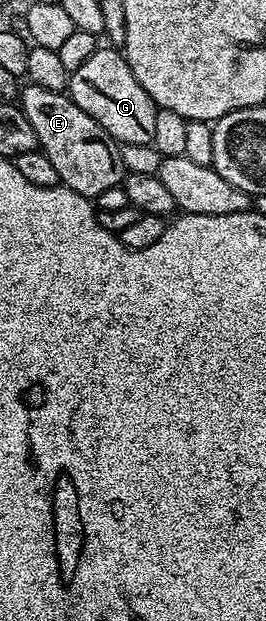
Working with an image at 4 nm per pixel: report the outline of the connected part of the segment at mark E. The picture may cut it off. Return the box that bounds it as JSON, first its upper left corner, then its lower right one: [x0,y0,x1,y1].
[20,84,127,199]

